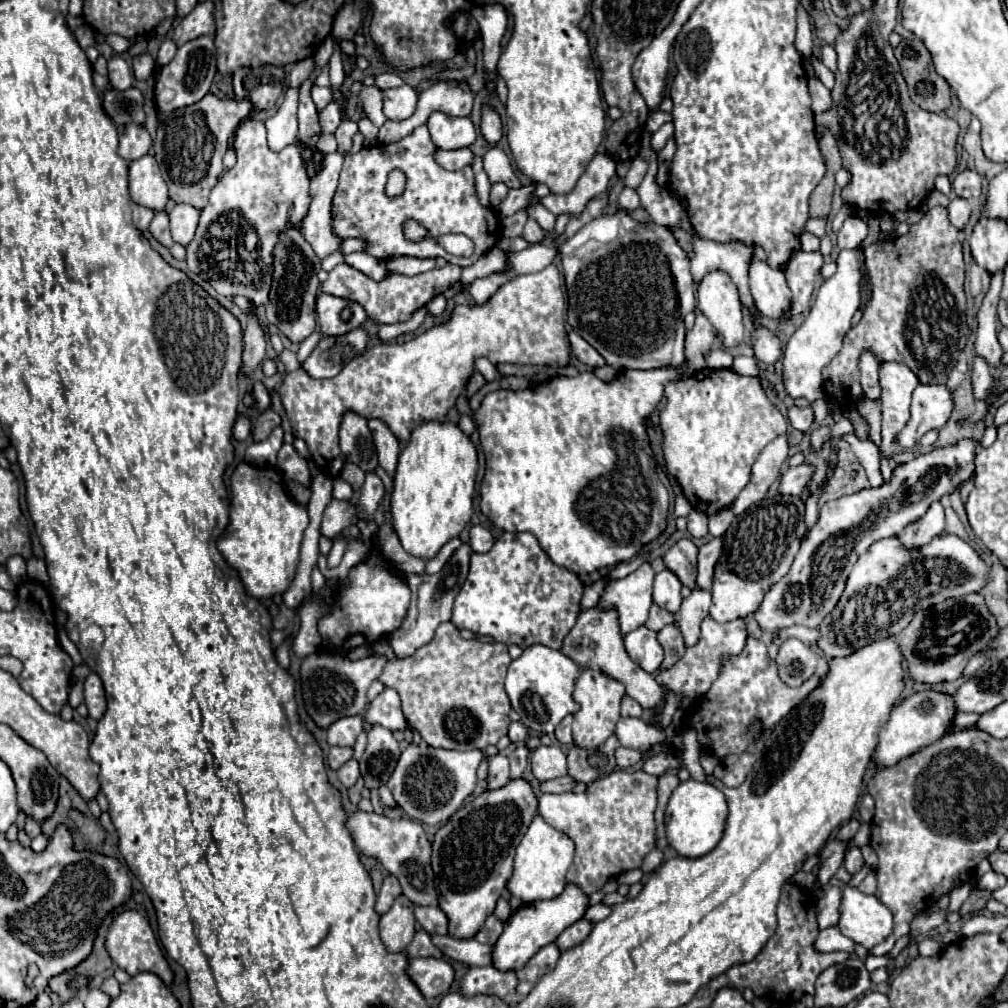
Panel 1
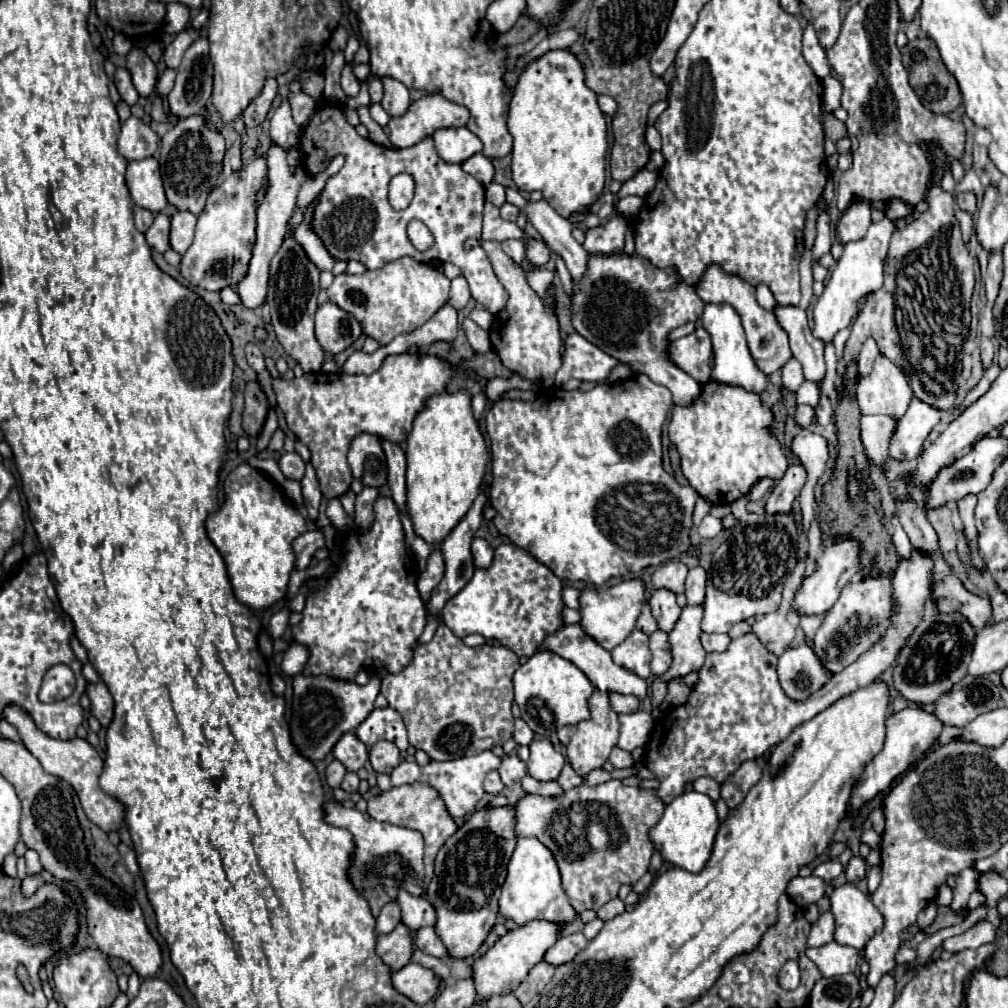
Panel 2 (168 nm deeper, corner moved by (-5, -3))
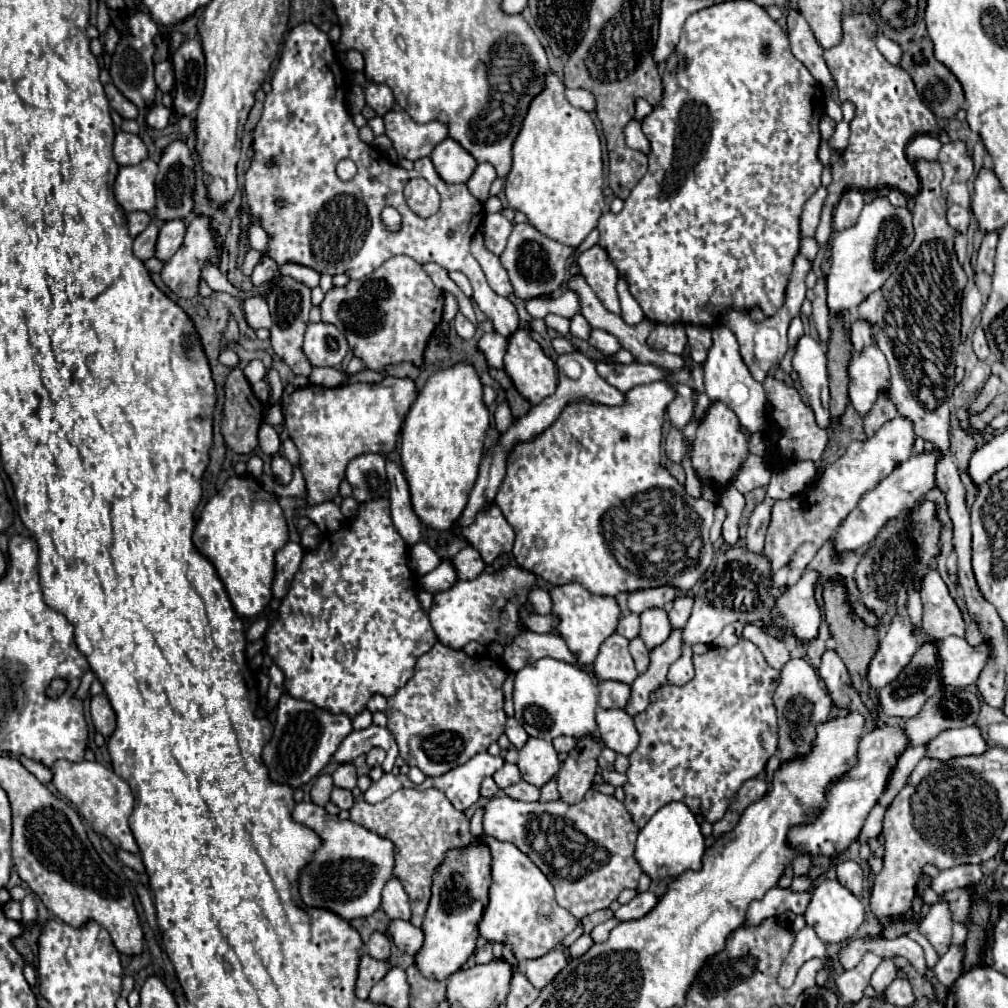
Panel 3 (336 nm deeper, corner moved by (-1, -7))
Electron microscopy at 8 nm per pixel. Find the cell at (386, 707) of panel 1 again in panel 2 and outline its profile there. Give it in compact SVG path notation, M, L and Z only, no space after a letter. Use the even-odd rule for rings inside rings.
M374 709L354 731L354 735L366 745L374 745L382 739L392 741L400 751L408 749L408 737L406 727L402 723L402 717L392 709Z

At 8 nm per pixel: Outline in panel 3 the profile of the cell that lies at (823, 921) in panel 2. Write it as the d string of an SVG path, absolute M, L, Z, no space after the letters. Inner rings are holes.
M804 927L802 931L798 931L796 941L790 949L790 955L786 957L786 961L782 963L780 975L778 975L778 985L782 987L790 987L796 979L798 969L812 957L824 957L826 955L826 945L818 939L818 935L814 933L814 929Z

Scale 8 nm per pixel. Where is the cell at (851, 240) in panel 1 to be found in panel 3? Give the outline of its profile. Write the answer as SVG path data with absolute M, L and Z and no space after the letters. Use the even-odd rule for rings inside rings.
M856 189L846 191L834 209L834 217L832 217L834 231L848 229L850 225L854 225L854 221L858 221L858 217L860 217L862 205L864 205L864 199L862 199L860 191L856 191Z

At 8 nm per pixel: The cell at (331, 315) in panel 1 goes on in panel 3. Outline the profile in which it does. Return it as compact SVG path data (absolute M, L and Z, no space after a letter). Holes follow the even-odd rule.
M310 323L304 335L304 353L314 367L336 367L348 353L346 335L330 323Z

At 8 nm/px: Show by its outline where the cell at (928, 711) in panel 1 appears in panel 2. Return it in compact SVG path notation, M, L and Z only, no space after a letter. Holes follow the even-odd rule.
M908 707L900 713L894 713L886 719L886 739L884 739L884 747L882 751L866 765L864 773L860 775L854 791L852 791L852 797L850 797L850 803L848 803L848 813L854 813L858 811L862 805L866 805L868 801L872 801L878 793L890 789L892 781L896 777L900 777L902 773L906 773L912 763L916 763L918 759L922 759L922 755L934 745L936 737L940 735L942 731L942 723L932 715L932 713L926 713L924 709L920 707Z

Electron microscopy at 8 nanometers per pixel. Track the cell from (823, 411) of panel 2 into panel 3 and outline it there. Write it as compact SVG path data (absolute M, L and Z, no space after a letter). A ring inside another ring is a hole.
M802 335L796 341L792 367L800 377L802 389L808 395L808 403L816 415L816 421L822 429L830 427L828 411L828 373L826 373L826 353L818 339Z

